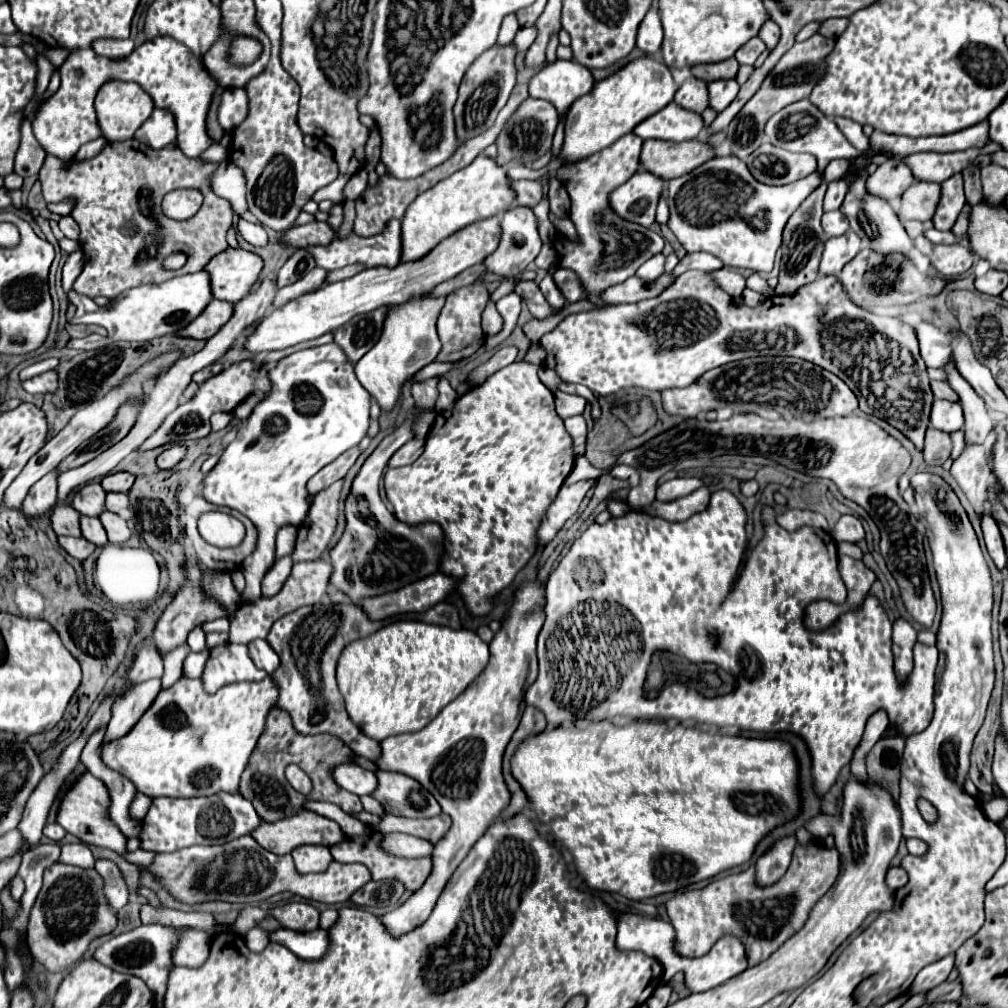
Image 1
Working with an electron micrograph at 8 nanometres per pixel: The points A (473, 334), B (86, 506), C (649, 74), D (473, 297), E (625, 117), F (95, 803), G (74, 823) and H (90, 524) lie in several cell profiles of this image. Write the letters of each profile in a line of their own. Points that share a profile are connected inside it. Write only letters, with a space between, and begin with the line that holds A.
A D
B
C E
F G
H

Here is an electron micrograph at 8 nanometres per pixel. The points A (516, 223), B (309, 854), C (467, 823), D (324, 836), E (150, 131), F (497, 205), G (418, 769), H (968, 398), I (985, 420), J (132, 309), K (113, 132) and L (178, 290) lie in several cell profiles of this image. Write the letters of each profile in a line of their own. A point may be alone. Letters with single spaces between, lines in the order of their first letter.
A
B
C G
D
E
F
H I
J L
K

